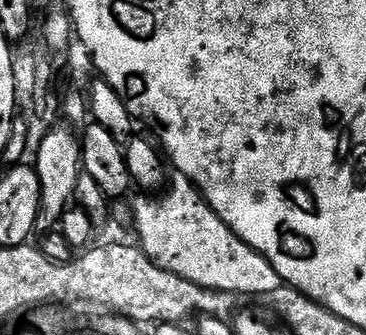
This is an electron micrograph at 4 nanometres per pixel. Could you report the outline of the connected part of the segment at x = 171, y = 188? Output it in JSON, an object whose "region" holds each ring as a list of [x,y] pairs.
{"region":[[[174,173],[160,196],[141,197],[145,198],[132,203],[131,226],[141,251],[159,268],[183,276],[183,280],[191,280],[191,284],[234,296],[267,296],[283,284],[279,272],[271,268],[269,261],[255,252],[255,248],[243,244],[243,240],[239,240],[239,236],[219,220],[211,204],[207,204],[187,176]]]}

